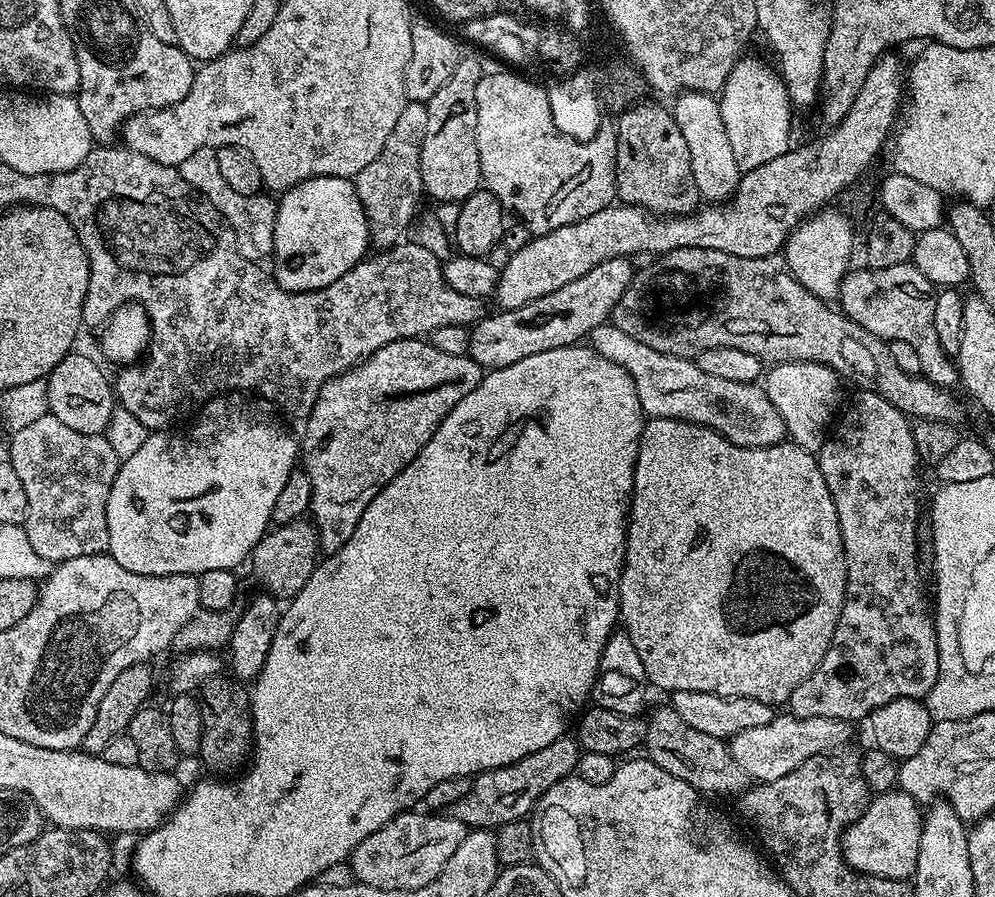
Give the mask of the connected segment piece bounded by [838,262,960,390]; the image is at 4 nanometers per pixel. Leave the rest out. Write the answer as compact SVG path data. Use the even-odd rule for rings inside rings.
M911 262L885 268L861 268L861 272L852 270L844 277L838 297L839 311L878 338L914 346L914 350L918 350L918 362L924 379L940 388L955 389L960 384L959 367L955 359L946 354L938 338L938 330L934 330L937 289Z

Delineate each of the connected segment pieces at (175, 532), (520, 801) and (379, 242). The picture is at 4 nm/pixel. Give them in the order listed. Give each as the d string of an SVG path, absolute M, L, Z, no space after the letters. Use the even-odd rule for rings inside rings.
M217 394L203 405L200 417L189 426L185 432L176 430L152 430L142 442L142 446L135 454L130 454L120 465L118 474L114 478L114 486L110 490L110 498L106 506L106 526L108 527L107 555L118 562L118 566L130 570L134 574L143 576L194 576L206 570L239 569L239 564L249 559L265 532L272 524L274 502L278 498L282 486L286 486L286 478L294 471L298 464L298 440L284 429L284 424L278 417L272 416L273 405L263 398L253 398L248 394Z
M571 735L560 736L550 746L542 746L534 754L526 754L518 762L501 768L491 768L472 780L470 794L452 804L450 814L458 822L467 824L469 829L487 828L495 830L506 822L523 820L535 809L536 803L558 782L576 772L581 747Z
M413 100L404 103L394 130L390 130L390 138L386 138L386 146L382 146L382 154L378 154L378 158L374 158L374 162L369 162L363 170L358 170L354 178L356 193L368 219L368 238L373 249L393 248L395 244L401 243L403 236L400 235L408 227L411 229L417 219L416 207L424 192L420 155L422 138L426 138L427 121L427 104Z

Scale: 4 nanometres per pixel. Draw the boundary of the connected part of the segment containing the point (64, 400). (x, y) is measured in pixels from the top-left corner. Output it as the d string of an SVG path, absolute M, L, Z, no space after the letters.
M79 350L68 353L58 366L46 378L48 381L48 410L51 416L58 418L70 430L78 430L82 434L99 436L107 433L108 423L118 407L118 401L110 387L110 380L104 377L104 372L88 356L83 356Z

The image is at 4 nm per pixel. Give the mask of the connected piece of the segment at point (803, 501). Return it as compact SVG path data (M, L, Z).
M653 416L640 432L636 455L632 507L628 510L628 541L624 569L620 579L620 618L634 650L646 666L648 683L665 694L678 690L702 690L719 696L749 696L773 706L787 705L788 699L822 662L844 605L848 567L844 561L842 530L834 498L822 478L819 459L802 446L791 442L771 444L765 448L747 448L727 440L722 434L689 420Z

